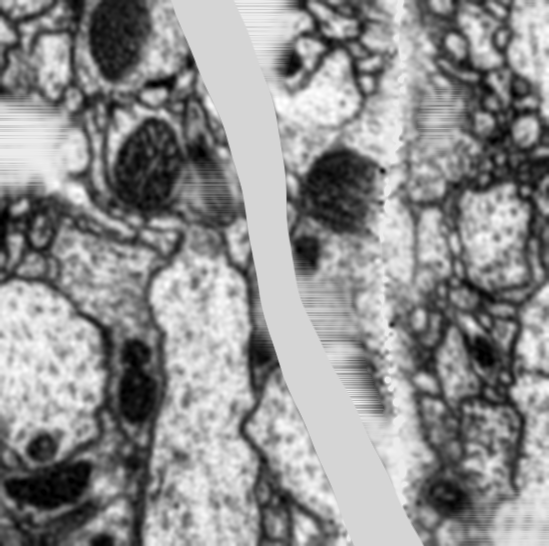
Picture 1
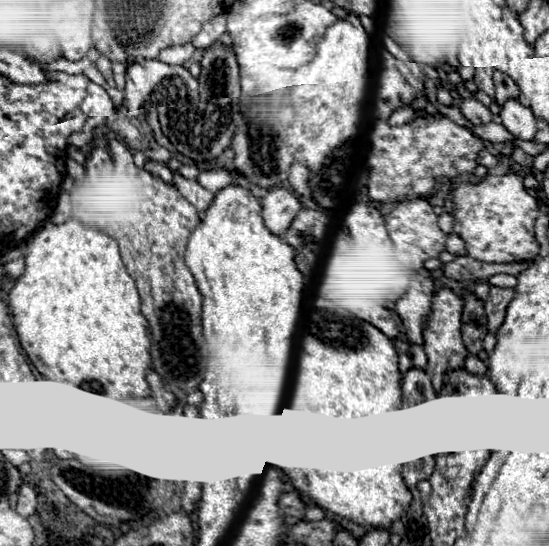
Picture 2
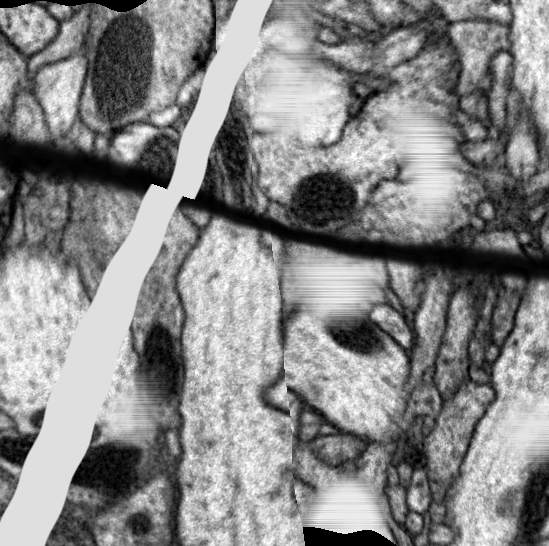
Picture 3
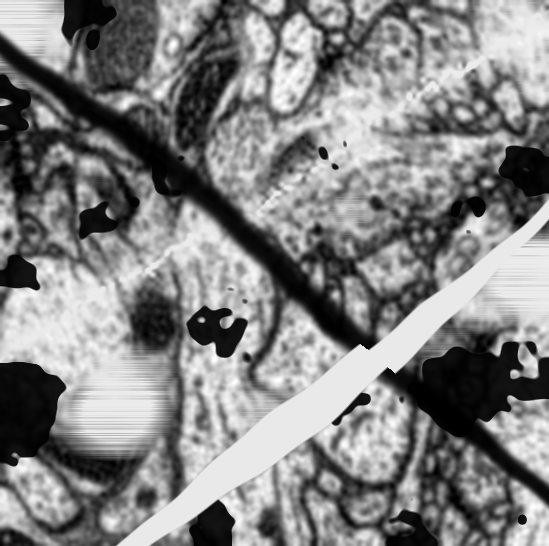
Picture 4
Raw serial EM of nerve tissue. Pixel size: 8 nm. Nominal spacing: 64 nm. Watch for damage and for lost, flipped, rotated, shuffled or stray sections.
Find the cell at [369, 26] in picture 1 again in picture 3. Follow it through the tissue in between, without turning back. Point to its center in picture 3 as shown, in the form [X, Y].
[400, 46]

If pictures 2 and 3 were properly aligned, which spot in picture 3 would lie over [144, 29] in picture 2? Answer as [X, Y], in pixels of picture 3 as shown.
[131, 91]

